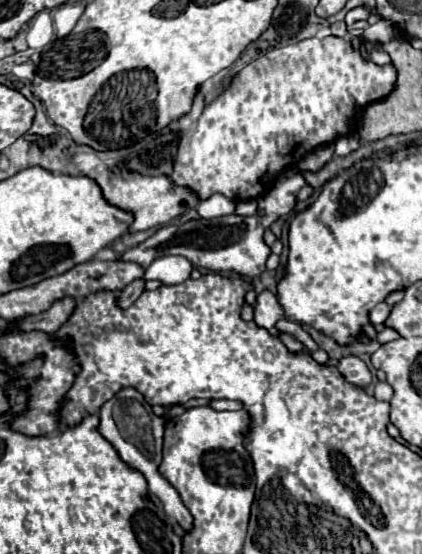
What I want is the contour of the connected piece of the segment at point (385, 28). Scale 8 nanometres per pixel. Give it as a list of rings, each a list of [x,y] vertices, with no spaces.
[[[380,19],[376,25],[370,25],[362,33],[362,37],[371,43],[386,43],[392,40],[394,36],[395,27],[391,21],[386,21],[386,19]]]

